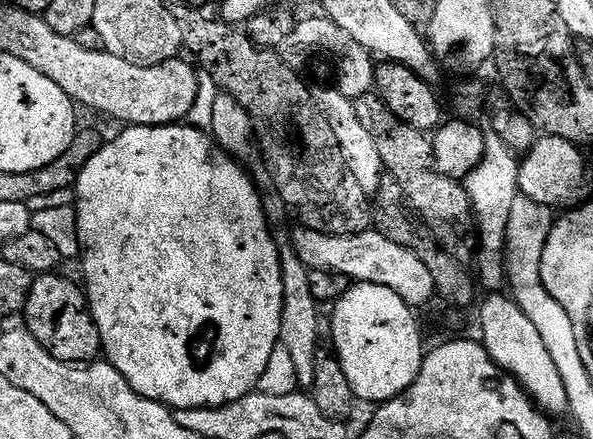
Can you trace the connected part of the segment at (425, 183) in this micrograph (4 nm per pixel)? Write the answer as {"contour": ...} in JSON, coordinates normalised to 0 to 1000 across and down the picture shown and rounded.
{"contour":[[[616,216],[602,228],[602,244],[614,280],[621,287],[629,285],[642,301],[641,319],[653,339],[649,358],[663,371],[663,378],[669,378],[673,401],[678,401],[681,415],[686,415],[693,449],[700,449],[705,465],[718,474],[740,474],[740,483],[727,483],[727,487],[737,497],[750,497],[750,501],[754,492],[761,492],[761,483],[784,483],[784,474],[791,474],[788,426],[772,408],[742,387],[728,321],[705,292],[695,289],[685,276],[675,276],[649,235],[644,216]]]}

